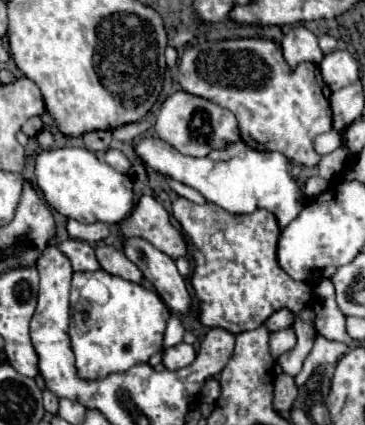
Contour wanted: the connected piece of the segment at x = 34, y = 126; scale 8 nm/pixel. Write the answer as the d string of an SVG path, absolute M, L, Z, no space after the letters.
M35 116L35 118L29 118L25 124L23 124L23 134L27 134L29 138L33 138L33 136L37 136L37 132L43 128L43 122L41 122L41 118L39 116Z

